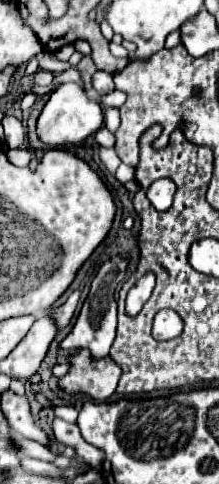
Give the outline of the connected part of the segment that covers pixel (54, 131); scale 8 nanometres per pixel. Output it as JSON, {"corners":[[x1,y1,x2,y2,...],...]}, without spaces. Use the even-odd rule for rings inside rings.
{"corners":[[61,84,51,98,47,100,45,108,37,118,37,136,43,144,61,146,61,144,77,144,85,140,89,134,97,132,103,126,103,110,101,104,89,100,85,90,79,84]]}

